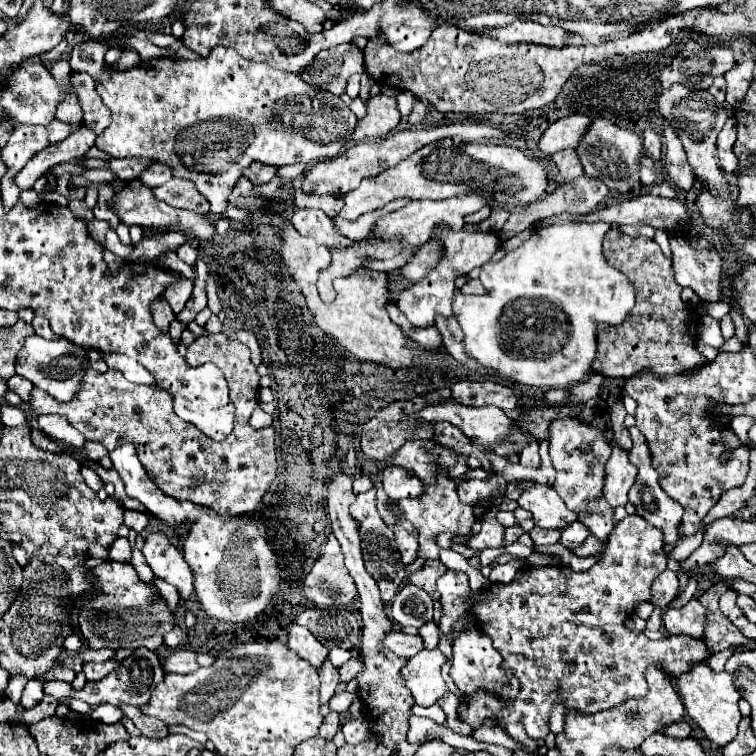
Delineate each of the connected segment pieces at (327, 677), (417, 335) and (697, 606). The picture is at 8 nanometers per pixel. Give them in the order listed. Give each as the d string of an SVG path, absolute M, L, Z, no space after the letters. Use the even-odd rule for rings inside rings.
M326 660L322 668L318 668L318 672L320 672L320 704L328 704L328 700L334 696L336 686L340 684L338 670Z
M390 302L388 306L388 314L392 318L392 322L396 322L402 332L406 332L408 338L412 338L416 344L424 346L424 348L432 348L432 350L438 350L442 346L442 338L440 338L440 332L436 330L436 326L426 326L426 328L414 328L406 316L398 310L398 306L394 302Z
M692 598L680 610L668 608L662 620L670 634L690 634L698 638L704 634L706 628L706 608L696 598Z

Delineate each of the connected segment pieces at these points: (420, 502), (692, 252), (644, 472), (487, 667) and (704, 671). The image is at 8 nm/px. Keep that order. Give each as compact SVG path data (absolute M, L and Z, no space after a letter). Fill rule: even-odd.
M440 474L438 476L438 484L436 486L428 486L428 490L426 490L426 494L422 498L398 502L402 506L402 512L404 512L406 520L410 520L412 526L418 530L418 544L420 544L418 556L438 558L440 550L438 550L436 536L442 534L442 532L452 532L454 536L468 536L468 532L472 530L472 524L476 520L474 514L472 514L472 506L462 504L458 500L458 494L456 494L457 484L463 481L467 481L464 475L458 478L446 478L444 474Z
M702 236L688 238L670 238L672 246L672 268L676 282L680 286L692 288L702 302L718 302L722 298L722 258L716 252L714 244Z
M632 426L632 428L630 428L630 436L632 436L634 446L632 446L632 450L628 452L628 456L630 456L630 462L638 468L638 476L636 476L634 486L630 488L628 498L630 498L630 502L636 506L636 512L638 512L642 518L646 518L646 520L648 520L652 526L656 526L658 530L662 530L664 542L666 542L666 544L674 544L674 542L678 540L678 534L676 534L676 532L678 532L678 524L680 524L680 520L682 520L682 506L676 504L670 496L666 496L666 492L664 492L662 486L658 484L658 472L652 468L650 450L648 450L648 444L646 444L646 438L642 436L642 432L640 432L636 426Z
M474 628L472 632L462 634L460 638L454 640L454 660L450 668L450 678L454 680L460 694L464 696L472 694L478 688L484 688L484 690L492 690L502 700L512 702L518 696L518 680L510 670L502 670L500 662L502 662L502 656L492 646L492 640L482 630Z
M708 662L694 664L690 672L682 674L676 680L676 688L678 688L678 694L684 702L688 716L704 730L706 738L712 744L724 748L726 744L730 744L730 740L734 740L734 736L738 734L738 724L742 720L742 714L738 708L738 702L742 700L742 692L736 688L732 674L712 672L708 668Z

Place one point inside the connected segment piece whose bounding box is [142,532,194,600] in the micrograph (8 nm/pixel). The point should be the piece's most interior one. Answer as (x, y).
(166, 561)

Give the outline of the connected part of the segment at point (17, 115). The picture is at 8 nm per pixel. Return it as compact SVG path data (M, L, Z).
M22 62L12 76L6 78L8 90L2 94L2 106L10 114L12 124L46 124L54 118L56 104L64 98L64 90L58 88L48 68L40 62Z

